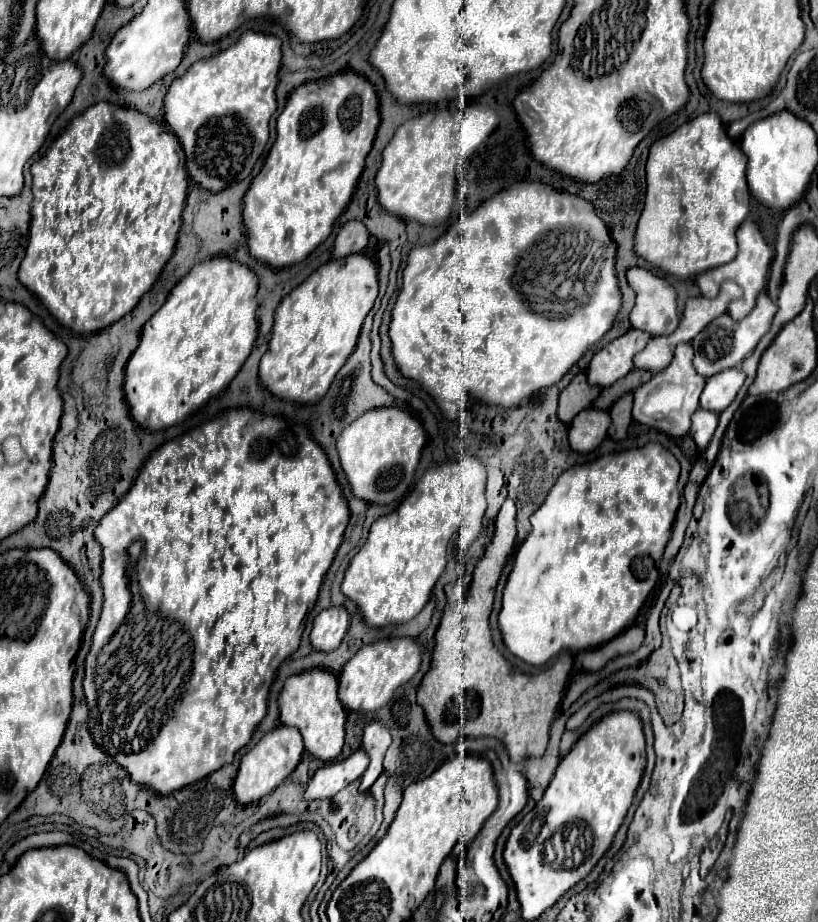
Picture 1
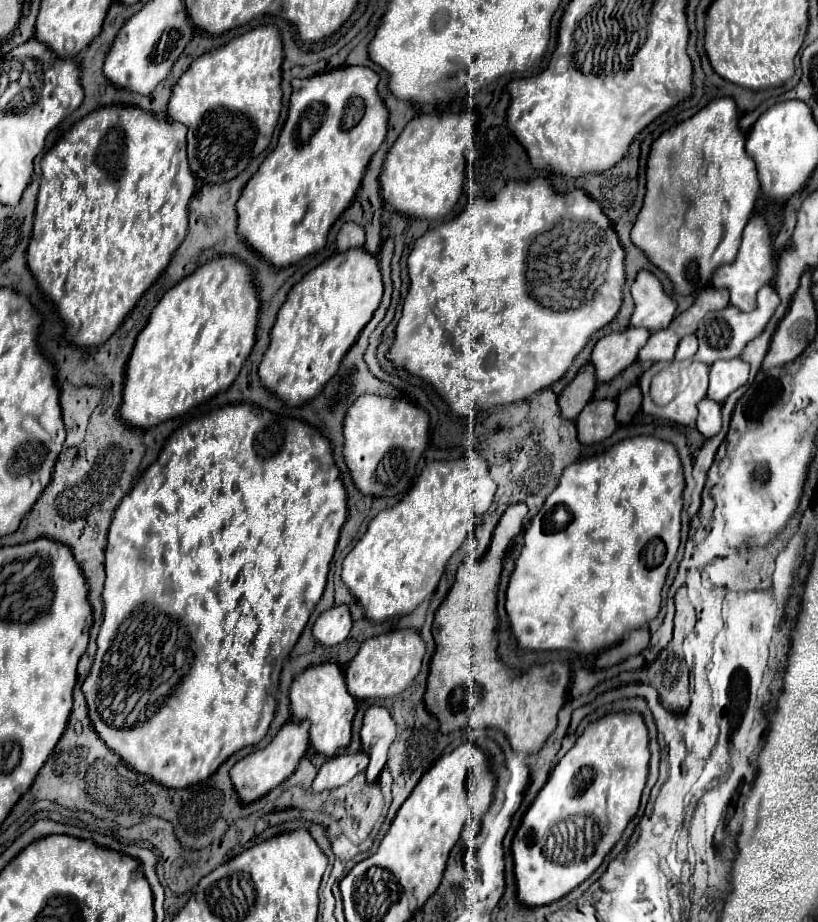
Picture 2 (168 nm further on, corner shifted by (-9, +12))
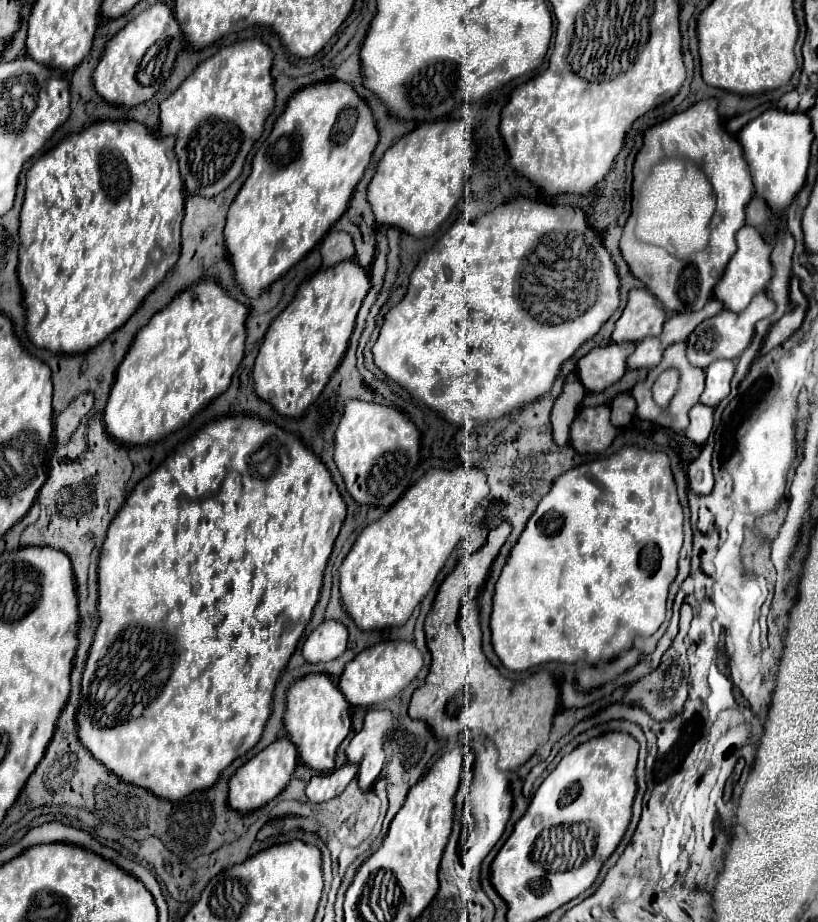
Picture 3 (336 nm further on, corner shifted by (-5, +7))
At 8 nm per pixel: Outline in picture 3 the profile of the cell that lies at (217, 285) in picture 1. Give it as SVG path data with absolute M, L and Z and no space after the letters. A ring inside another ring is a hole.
M201 281L185 289L165 309L155 313L151 321L137 333L117 369L103 413L107 433L125 445L149 445L187 425L195 413L207 407L229 387L231 377L243 359L247 313L249 309L231 299L217 281Z

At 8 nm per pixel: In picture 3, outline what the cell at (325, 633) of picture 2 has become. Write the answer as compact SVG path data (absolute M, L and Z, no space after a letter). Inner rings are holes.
M323 621L303 643L307 663L325 663L343 655L347 649L347 629L341 621Z

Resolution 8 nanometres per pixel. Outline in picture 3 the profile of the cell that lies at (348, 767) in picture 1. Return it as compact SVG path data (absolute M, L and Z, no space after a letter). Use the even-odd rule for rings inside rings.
M343 765L341 769L335 769L325 775L313 775L305 793L307 793L309 801L313 801L313 803L329 801L329 799L337 797L353 781L355 775L357 775L355 765Z

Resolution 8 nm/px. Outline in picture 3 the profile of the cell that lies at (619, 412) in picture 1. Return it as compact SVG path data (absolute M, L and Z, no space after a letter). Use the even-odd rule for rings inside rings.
M621 393L611 403L611 423L615 427L625 427L635 415L635 399L629 393Z

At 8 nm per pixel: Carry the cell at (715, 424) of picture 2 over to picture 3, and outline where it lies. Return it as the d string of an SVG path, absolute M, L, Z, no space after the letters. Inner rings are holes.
M697 403L691 407L689 419L691 419L691 425L687 427L687 437L693 443L703 445L709 439L711 429L713 429L713 409L703 403Z

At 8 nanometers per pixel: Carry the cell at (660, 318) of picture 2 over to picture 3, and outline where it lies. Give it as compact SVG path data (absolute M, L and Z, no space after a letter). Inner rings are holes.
M635 289L629 295L623 315L615 323L611 341L639 343L649 335L659 335L663 323L665 323L665 311L657 305L655 297L647 289Z

